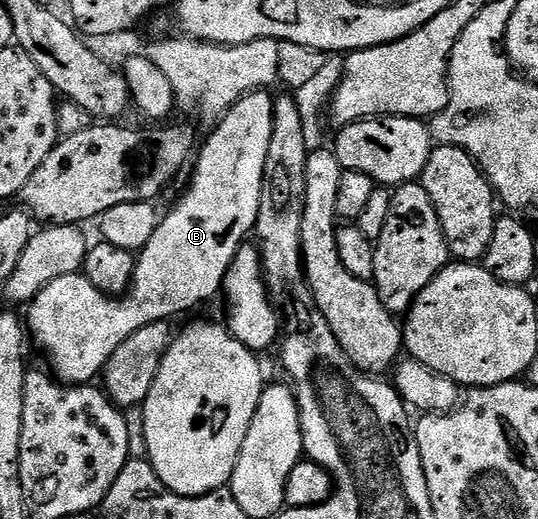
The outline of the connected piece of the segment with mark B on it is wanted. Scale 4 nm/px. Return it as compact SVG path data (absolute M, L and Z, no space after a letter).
M256 89L252 93L248 93L244 98L240 98L228 110L228 113L216 122L213 134L209 136L204 142L204 147L199 150L194 158L194 166L196 162L196 171L192 174L192 183L188 186L188 191L180 198L180 203L173 208L167 215L166 213L161 217L159 224L156 225L154 236L150 236L150 240L144 246L143 250L139 251L136 260L136 271L132 277L132 285L130 292L123 296L113 296L104 294L98 288L94 288L94 284L90 284L90 280L84 277L83 273L71 274L70 276L58 276L58 280L50 280L50 284L46 284L46 288L42 288L42 292L38 292L38 296L32 299L30 305L27 307L28 318L26 314L26 326L32 334L36 337L36 342L42 349L48 353L48 358L52 361L51 369L58 375L59 381L65 384L88 384L93 381L92 378L103 371L104 366L110 360L110 356L114 356L114 352L118 348L118 344L122 344L134 332L138 332L138 328L146 328L146 324L154 324L155 322L167 322L175 319L175 314L184 314L187 310L192 310L195 306L200 306L203 302L211 300L215 294L221 293L224 285L224 277L230 268L230 264L234 260L234 256L238 252L238 248L245 245L244 238L253 233L256 228L256 221L258 220L258 212L260 211L260 197L262 196L262 188L264 187L264 169L266 168L266 152L270 152L270 136L274 128L274 108L276 103L273 95L268 95L267 89Z

